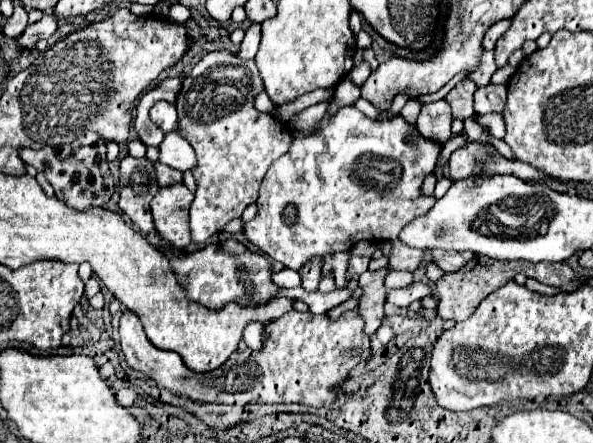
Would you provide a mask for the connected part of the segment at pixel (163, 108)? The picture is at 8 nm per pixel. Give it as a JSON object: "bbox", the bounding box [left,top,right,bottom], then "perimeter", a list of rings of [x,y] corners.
{"bbox":[149,101,177,133],"perimeter":[[[157,101],[151,111],[149,111],[153,123],[163,129],[165,133],[167,131],[175,131],[177,129],[177,111],[175,111],[175,105],[173,103],[167,103],[167,101]]]}

